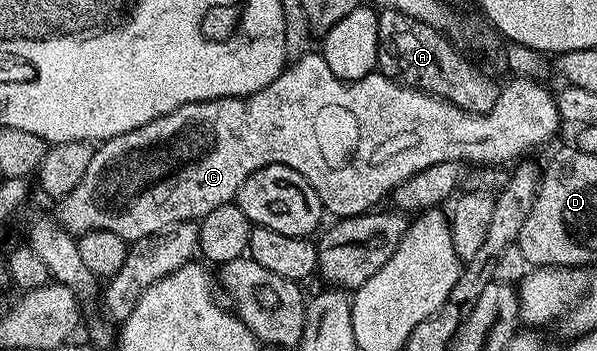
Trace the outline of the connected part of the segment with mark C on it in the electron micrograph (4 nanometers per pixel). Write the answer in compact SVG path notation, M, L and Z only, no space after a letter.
M309 51L285 67L276 76L274 83L264 85L262 91L254 91L245 97L223 97L222 99L189 103L189 105L178 107L134 131L123 133L103 142L93 152L90 167L86 167L82 179L78 182L78 187L74 187L74 191L70 191L57 204L60 206L54 211L54 217L61 228L67 229L73 235L89 233L90 231L114 231L114 235L122 235L122 239L126 242L140 241L143 237L150 237L162 232L166 226L174 223L182 223L183 221L199 222L200 218L210 215L210 211L214 211L214 207L229 204L235 198L236 192L242 187L242 183L246 183L246 179L250 179L250 175L254 175L254 171L258 171L267 165L285 165L294 171L298 171L298 175L302 175L302 179L306 179L306 183L310 183L310 187L314 187L320 204L329 214L333 213L333 218L357 217L359 213L375 210L379 206L376 204L387 193L389 196L403 181L410 179L418 171L426 171L426 167L434 167L434 163L450 163L451 161L467 163L467 161L472 161L468 163L475 163L480 167L500 167L505 164L503 161L513 160L512 162L515 162L518 159L515 159L515 157L520 156L527 149L534 149L550 140L555 135L556 128L561 128L562 122L553 94L551 92L547 93L539 85L540 83L536 79L512 79L508 86L505 84L501 88L498 103L494 103L494 107L490 107L484 113L469 113L467 109L454 107L449 101L443 101L441 97L434 97L431 93L424 92L423 89L412 89L409 85L401 85L399 81L392 77L386 77L379 71L373 71L370 75L366 75L357 81L343 81L338 79L338 75L334 75L334 71L330 71L330 67L326 67L323 52Z

